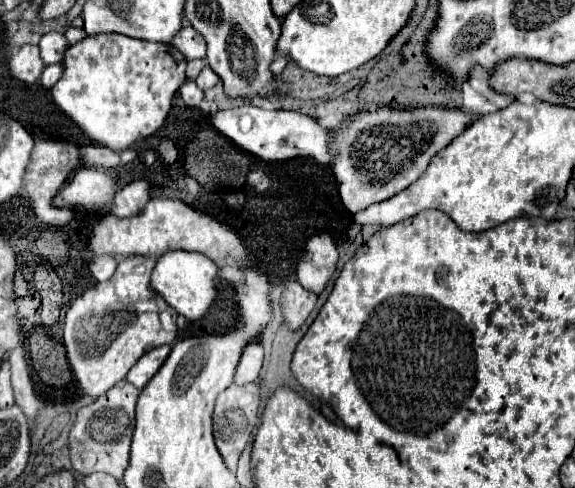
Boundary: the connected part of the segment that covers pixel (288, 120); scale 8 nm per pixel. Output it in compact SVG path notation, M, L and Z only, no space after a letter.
M243 104L231 110L215 112L211 118L213 126L227 136L243 152L263 160L263 162L285 162L295 156L313 156L317 162L329 166L331 156L327 152L327 132L317 124L317 120L293 112L293 110L265 110L251 104Z

